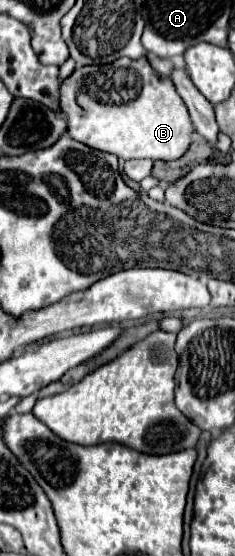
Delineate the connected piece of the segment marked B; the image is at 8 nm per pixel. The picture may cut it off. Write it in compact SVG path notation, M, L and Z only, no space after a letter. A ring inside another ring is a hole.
M119 58L109 64L77 66L69 78L59 84L59 108L67 118L67 134L95 150L115 154L121 160L149 158L149 160L177 160L191 144L193 124L185 102L177 94L171 78L157 76L147 58L131 60Z

